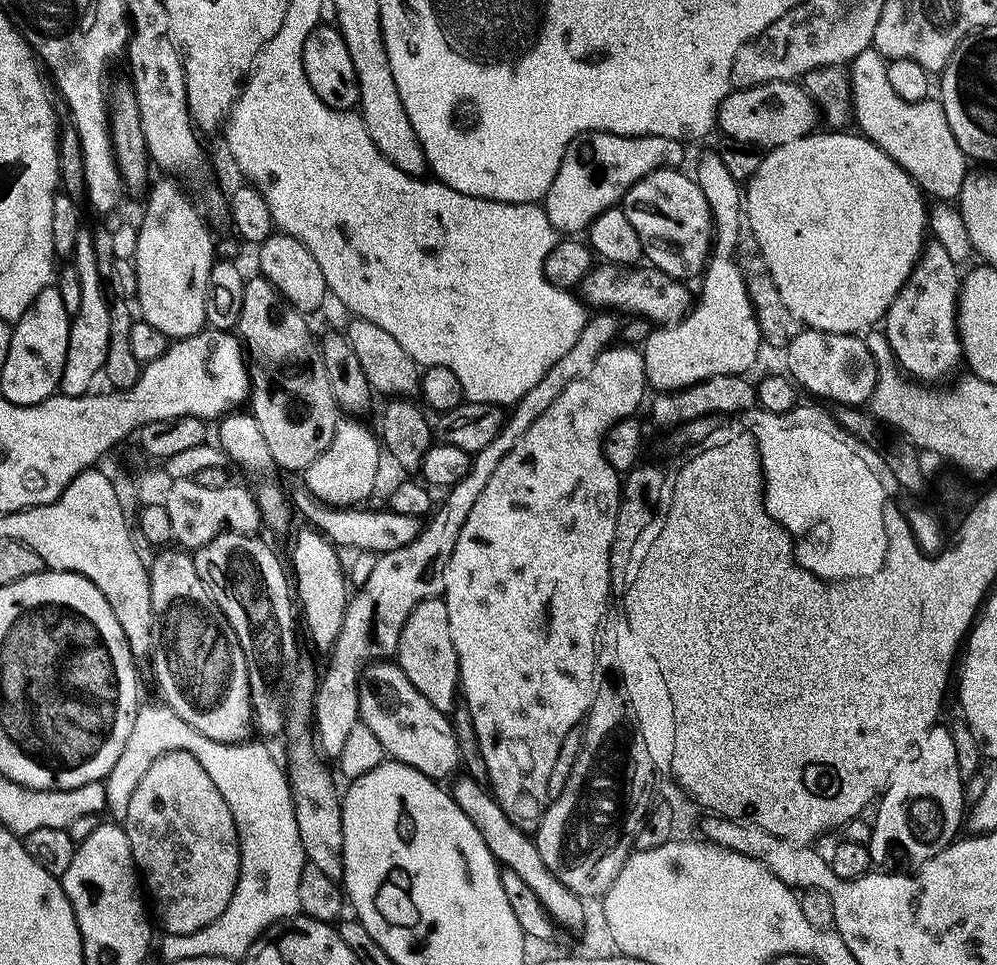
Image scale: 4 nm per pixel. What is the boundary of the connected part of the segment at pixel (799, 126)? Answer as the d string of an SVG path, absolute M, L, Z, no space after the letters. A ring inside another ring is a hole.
M774 82L729 92L720 107L718 128L725 132L723 135L729 140L771 150L813 135L817 131L816 112L818 116L818 105L809 96L807 87L796 82Z

